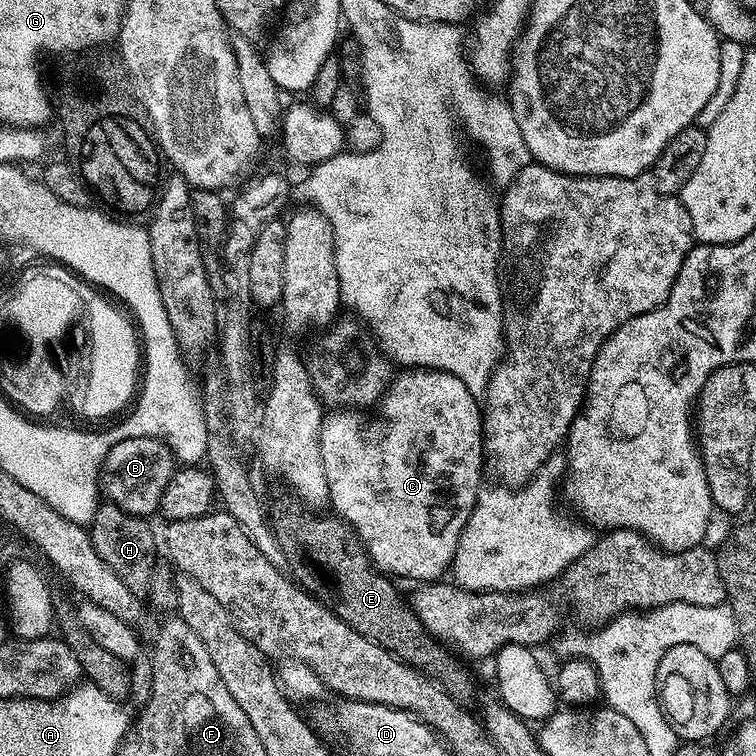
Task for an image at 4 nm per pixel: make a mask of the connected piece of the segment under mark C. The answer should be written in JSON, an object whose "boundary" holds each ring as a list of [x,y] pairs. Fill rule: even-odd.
{"boundary":[[[413,367],[404,370],[400,377],[387,385],[386,391],[378,401],[377,410],[373,416],[367,416],[364,412],[348,412],[352,410],[340,410],[344,412],[328,412],[320,430],[320,449],[322,450],[322,466],[326,474],[326,486],[330,497],[330,504],[341,516],[348,521],[352,529],[359,535],[364,543],[369,557],[378,570],[384,574],[397,578],[402,576],[416,580],[415,582],[434,582],[441,579],[443,573],[451,567],[453,554],[457,550],[458,538],[469,520],[470,514],[476,505],[476,497],[482,491],[480,484],[480,467],[485,467],[484,455],[484,421],[482,419],[482,404],[477,393],[468,389],[466,382],[449,372],[441,372],[439,368]]]}

